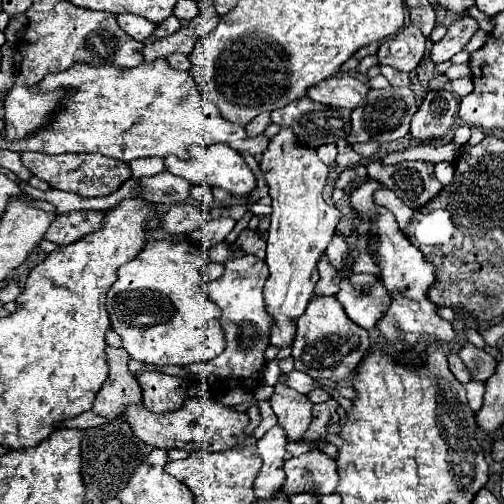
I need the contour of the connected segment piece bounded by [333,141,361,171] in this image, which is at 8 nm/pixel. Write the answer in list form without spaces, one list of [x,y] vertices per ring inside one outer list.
[[[339,141],[337,147],[339,147],[339,153],[337,153],[335,163],[333,163],[333,169],[335,169],[335,171],[347,169],[349,165],[355,165],[357,161],[361,161],[361,155],[357,155],[357,153],[351,149],[351,145],[347,145],[347,141]]]

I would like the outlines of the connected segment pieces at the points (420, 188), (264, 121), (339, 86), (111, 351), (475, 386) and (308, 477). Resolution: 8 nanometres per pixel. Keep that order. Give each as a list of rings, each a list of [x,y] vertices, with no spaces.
[[[371,161],[367,165],[367,173],[373,179],[379,179],[413,211],[425,207],[443,189],[443,185],[435,179],[433,165],[423,161],[401,161],[397,165]]]
[[[257,115],[257,117],[255,117],[255,119],[245,127],[245,131],[247,131],[247,135],[249,135],[249,137],[261,135],[269,123],[271,123],[269,115]]]
[[[333,75],[315,87],[309,87],[307,97],[331,107],[355,109],[367,97],[367,85],[351,75]]]
[[[107,347],[109,377],[93,401],[93,413],[107,421],[119,421],[125,417],[125,407],[141,403],[141,387],[127,369],[127,351]]]
[[[470,380],[469,383],[465,384],[465,390],[467,391],[467,399],[469,400],[468,404],[469,407],[474,411],[477,412],[482,407],[483,404],[483,396],[485,393],[485,385],[482,384],[482,381],[473,381]]]
[[[319,451],[291,457],[285,461],[283,469],[287,475],[283,491],[287,493],[329,495],[335,493],[335,485],[339,483],[336,462]]]

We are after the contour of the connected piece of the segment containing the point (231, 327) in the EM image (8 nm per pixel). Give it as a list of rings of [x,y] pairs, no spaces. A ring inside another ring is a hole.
[[[243,255],[227,261],[225,273],[219,279],[207,283],[207,293],[211,301],[221,307],[225,349],[217,359],[187,367],[189,385],[199,389],[205,397],[211,397],[213,391],[225,391],[225,389],[247,387],[251,391],[257,387],[259,383],[257,379],[263,379],[263,373],[267,369],[265,349],[269,347],[267,331],[271,331],[271,319],[267,319],[267,307],[263,307],[263,287],[267,275],[269,269],[265,259],[259,259],[255,255]],[[217,379],[219,379],[219,387],[217,387]]]

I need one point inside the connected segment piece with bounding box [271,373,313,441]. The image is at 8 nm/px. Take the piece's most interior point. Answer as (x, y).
(295, 411)

